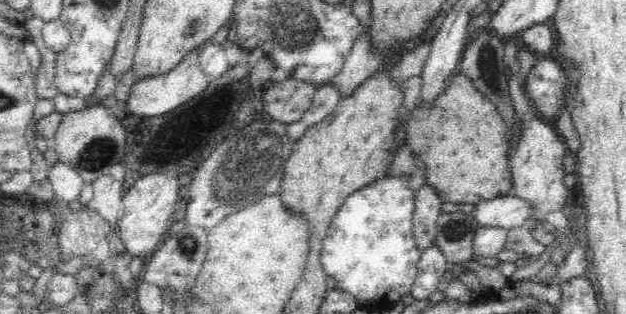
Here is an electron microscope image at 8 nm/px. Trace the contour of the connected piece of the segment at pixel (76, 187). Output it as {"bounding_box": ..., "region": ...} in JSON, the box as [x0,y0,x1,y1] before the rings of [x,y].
{"bounding_box":[48,161,85,204],"region":[[[60,161],[54,163],[48,169],[48,181],[52,184],[55,195],[63,204],[71,204],[78,201],[85,181],[66,163]]]}

